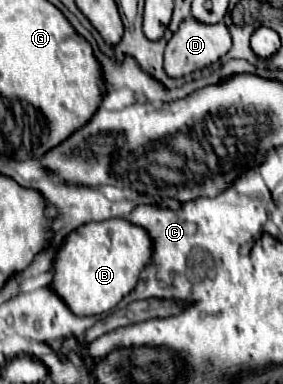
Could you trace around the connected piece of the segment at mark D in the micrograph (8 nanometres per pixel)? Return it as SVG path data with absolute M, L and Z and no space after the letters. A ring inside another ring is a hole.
M194 17L184 19L184 23L176 31L176 35L172 35L172 39L166 45L164 71L166 71L168 77L174 77L174 79L190 75L190 73L194 73L198 69L214 65L220 57L224 57L230 51L230 47L232 47L232 37L230 37L224 23L204 25L204 23L198 23Z

